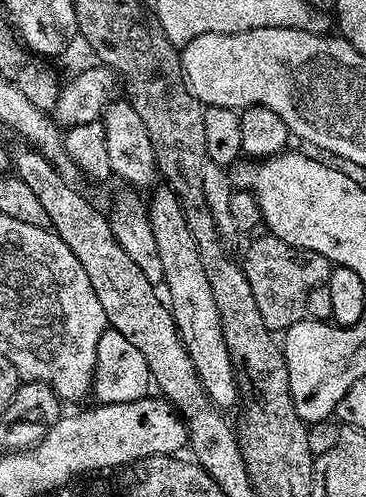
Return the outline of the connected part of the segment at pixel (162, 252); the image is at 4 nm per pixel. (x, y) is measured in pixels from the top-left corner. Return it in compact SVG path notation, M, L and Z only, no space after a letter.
M161 183L152 193L153 198L148 198L147 201L151 235L155 235L159 259L163 262L163 285L164 288L169 288L167 299L171 304L177 334L180 335L185 350L191 355L191 363L195 363L195 371L205 389L206 397L218 410L226 411L225 409L231 408L233 404L236 406L239 401L237 374L233 372L227 343L223 343L223 327L219 311L215 307L211 283L207 283L207 271L203 271L199 247L195 239L191 239L191 231L187 228L187 219L183 219L183 207L179 207L179 199L175 199L175 191L171 191L167 184Z

